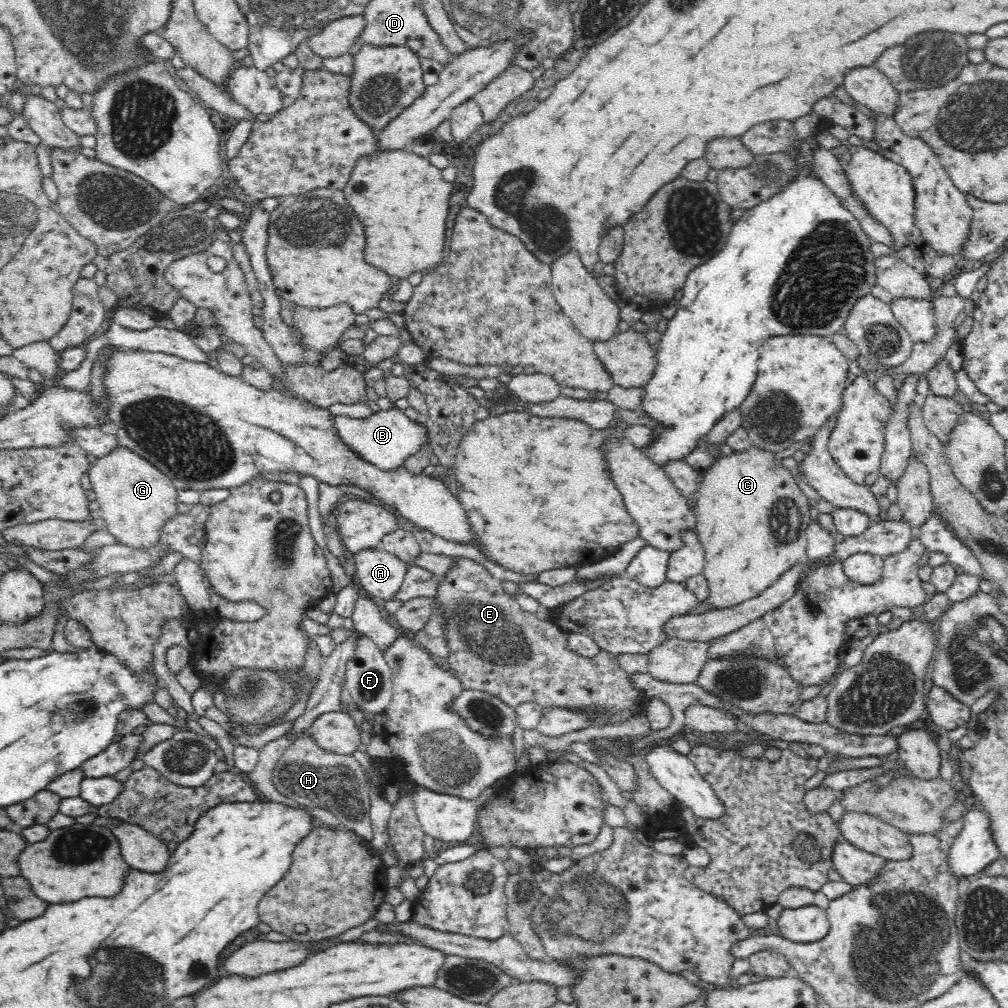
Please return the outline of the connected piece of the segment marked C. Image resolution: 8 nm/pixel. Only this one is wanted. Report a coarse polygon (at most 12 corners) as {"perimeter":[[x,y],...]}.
{"perimeter":[[751,446],[702,472],[708,602],[805,561],[813,502]]}

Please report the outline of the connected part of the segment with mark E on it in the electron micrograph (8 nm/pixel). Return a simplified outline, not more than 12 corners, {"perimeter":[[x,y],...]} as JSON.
{"perimeter":[[474,560],[440,578],[448,664],[466,690],[594,715],[642,714],[608,652],[522,611]]}

